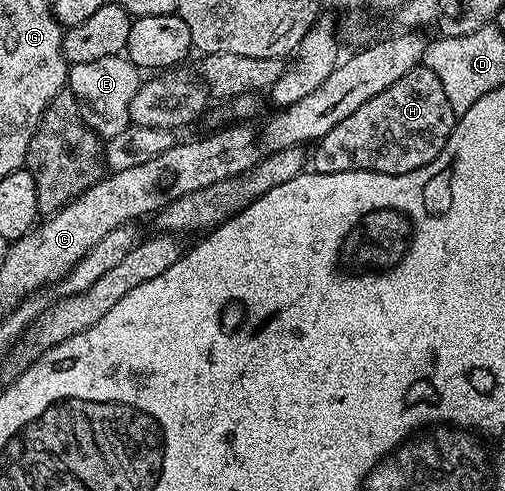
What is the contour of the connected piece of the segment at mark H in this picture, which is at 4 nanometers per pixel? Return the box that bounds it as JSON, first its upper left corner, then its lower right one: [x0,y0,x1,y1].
[309,65,457,175]

